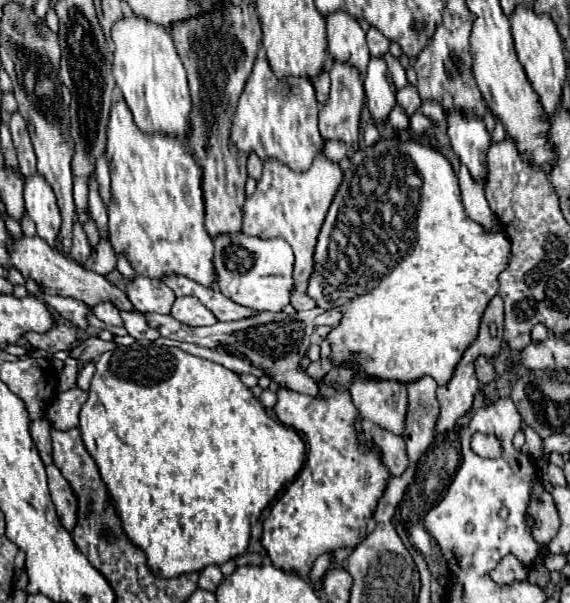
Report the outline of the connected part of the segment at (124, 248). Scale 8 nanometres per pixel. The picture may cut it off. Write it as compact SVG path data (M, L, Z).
M119 96L113 106L111 106L111 114L109 114L109 124L107 124L107 148L105 148L105 158L109 162L109 170L111 170L111 204L107 208L109 212L109 240L111 246L115 250L115 256L123 254L129 264L133 266L133 270L139 276L149 276L149 278L159 278L163 274L183 274L189 276L191 280L197 280L199 284L205 286L215 286L213 284L213 240L209 238L209 234L205 232L205 206L203 206L203 190L201 190L201 168L197 168L197 164L193 164L193 156L189 156L189 148L181 138L171 138L165 134L145 134L141 132L135 122L133 122L133 114L129 112L125 100Z

